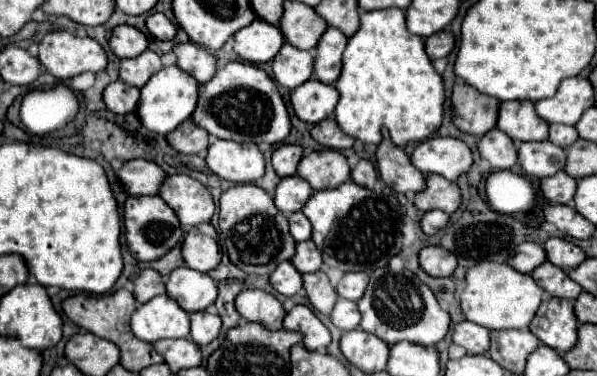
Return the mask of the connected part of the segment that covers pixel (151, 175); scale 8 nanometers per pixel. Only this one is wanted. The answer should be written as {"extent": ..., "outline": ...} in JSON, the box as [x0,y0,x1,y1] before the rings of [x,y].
{"extent":[115,159,167,195],"outline":[[[143,159],[125,161],[115,173],[125,185],[127,195],[157,195],[163,179],[167,177],[159,165]]]}

